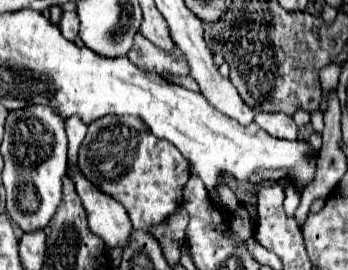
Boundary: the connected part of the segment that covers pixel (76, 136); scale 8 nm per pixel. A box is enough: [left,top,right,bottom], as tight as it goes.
[66,117,86,151]

